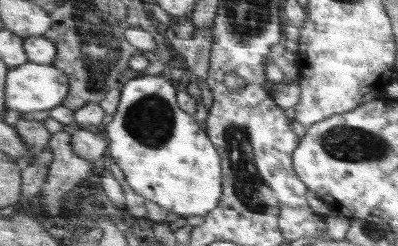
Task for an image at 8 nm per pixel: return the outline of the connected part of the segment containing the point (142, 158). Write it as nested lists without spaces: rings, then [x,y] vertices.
[[[138,75],[120,90],[120,101],[113,119],[103,130],[109,140],[110,158],[120,166],[131,190],[161,208],[182,216],[207,215],[221,200],[222,176],[219,156],[208,134],[175,102],[175,88],[159,75]]]

